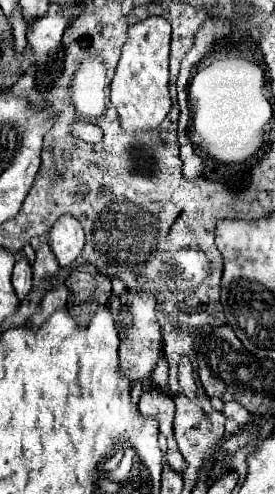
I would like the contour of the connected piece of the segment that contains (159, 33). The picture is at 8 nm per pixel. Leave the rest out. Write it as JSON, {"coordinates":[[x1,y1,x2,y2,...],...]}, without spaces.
{"coordinates":[[147,18,127,30,127,42,111,82,111,104,117,108,121,128,125,132,155,130,171,110,169,96,169,42,171,26,165,18]]}

